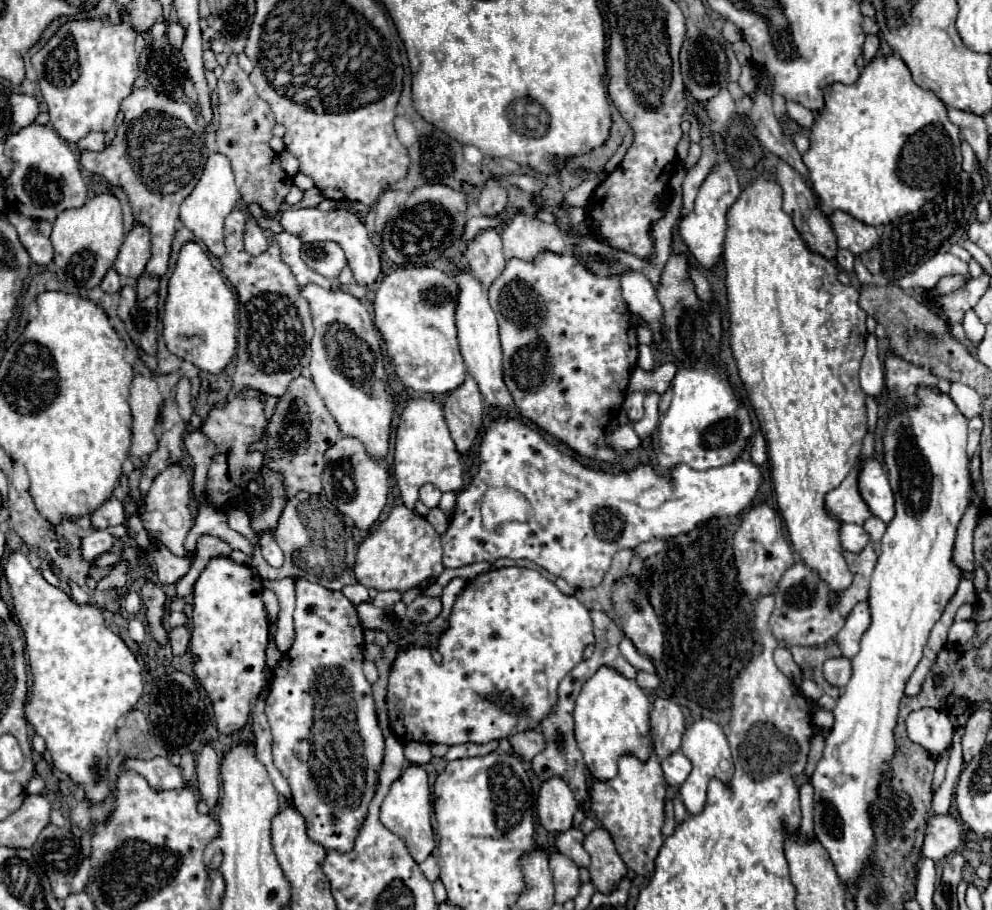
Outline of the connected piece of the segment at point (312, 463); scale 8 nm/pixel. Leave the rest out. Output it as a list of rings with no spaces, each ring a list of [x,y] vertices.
[[[303,375],[295,377],[287,389],[287,393],[279,399],[277,403],[277,409],[275,409],[275,415],[273,419],[269,421],[267,425],[267,457],[269,461],[265,461],[271,469],[275,471],[281,471],[283,477],[285,477],[285,487],[287,487],[287,497],[293,497],[295,493],[299,491],[309,491],[309,493],[321,493],[321,473],[323,473],[323,467],[325,467],[325,459],[323,459],[323,453],[329,445],[333,445],[337,439],[341,437],[341,431],[339,431],[339,425],[337,421],[331,417],[331,413],[327,411],[323,399],[319,397],[317,389],[315,389],[315,383]]]

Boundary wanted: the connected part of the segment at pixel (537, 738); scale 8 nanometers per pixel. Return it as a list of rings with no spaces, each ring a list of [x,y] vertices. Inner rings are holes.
[[[537,729],[517,733],[517,735],[513,735],[513,737],[509,739],[509,743],[511,743],[513,751],[515,751],[519,757],[523,757],[525,761],[531,761],[537,753],[543,751],[543,745],[545,745],[543,733],[537,731]]]

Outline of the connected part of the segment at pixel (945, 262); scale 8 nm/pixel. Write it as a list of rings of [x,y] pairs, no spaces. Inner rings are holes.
[[[935,253],[929,261],[923,263],[921,269],[915,269],[905,275],[895,278],[893,283],[901,287],[905,293],[913,293],[915,287],[933,289],[935,283],[949,273],[963,273],[969,275],[967,263],[955,257],[953,253]]]

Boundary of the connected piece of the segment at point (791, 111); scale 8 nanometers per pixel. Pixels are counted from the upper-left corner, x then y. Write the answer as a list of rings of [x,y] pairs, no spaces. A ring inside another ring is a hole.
[[[793,101],[787,103],[787,115],[789,115],[789,119],[793,119],[799,127],[803,127],[805,131],[809,131],[811,125],[815,123],[815,115],[813,115],[809,109],[805,109],[805,107],[801,107],[799,103],[793,103]]]

